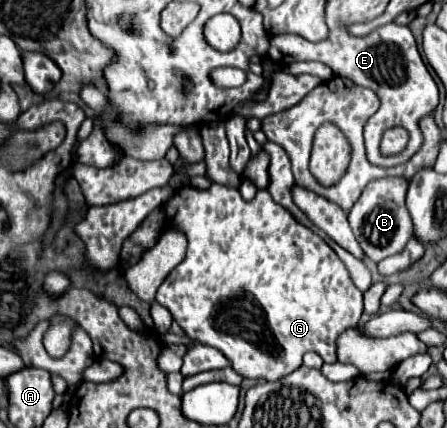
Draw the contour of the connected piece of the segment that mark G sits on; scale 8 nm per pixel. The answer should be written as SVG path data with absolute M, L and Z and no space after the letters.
M213 183L205 191L199 191L199 189L193 189L193 187L187 185L185 189L179 189L165 203L165 215L167 215L167 227L181 229L187 235L187 257L185 257L183 263L179 263L167 275L167 279L163 281L161 289L157 291L157 301L171 311L173 319L183 327L183 331L189 337L193 337L199 343L207 343L207 345L219 349L229 359L229 363L233 365L233 369L237 369L237 373L243 375L243 377L247 377L247 379L277 381L281 377L293 373L297 367L301 367L301 359L309 351L319 353L325 363L335 363L337 361L335 339L347 327L355 327L359 323L359 317L363 313L363 293L353 285L353 281L351 281L345 265L341 265L341 259L335 255L335 251L319 235L315 235L311 229L307 229L305 225L301 225L299 221L295 221L289 211L285 211L281 205L277 205L271 199L269 191L259 191L253 201L245 201L237 189L231 189L231 187L225 187L225 185L215 185Z

